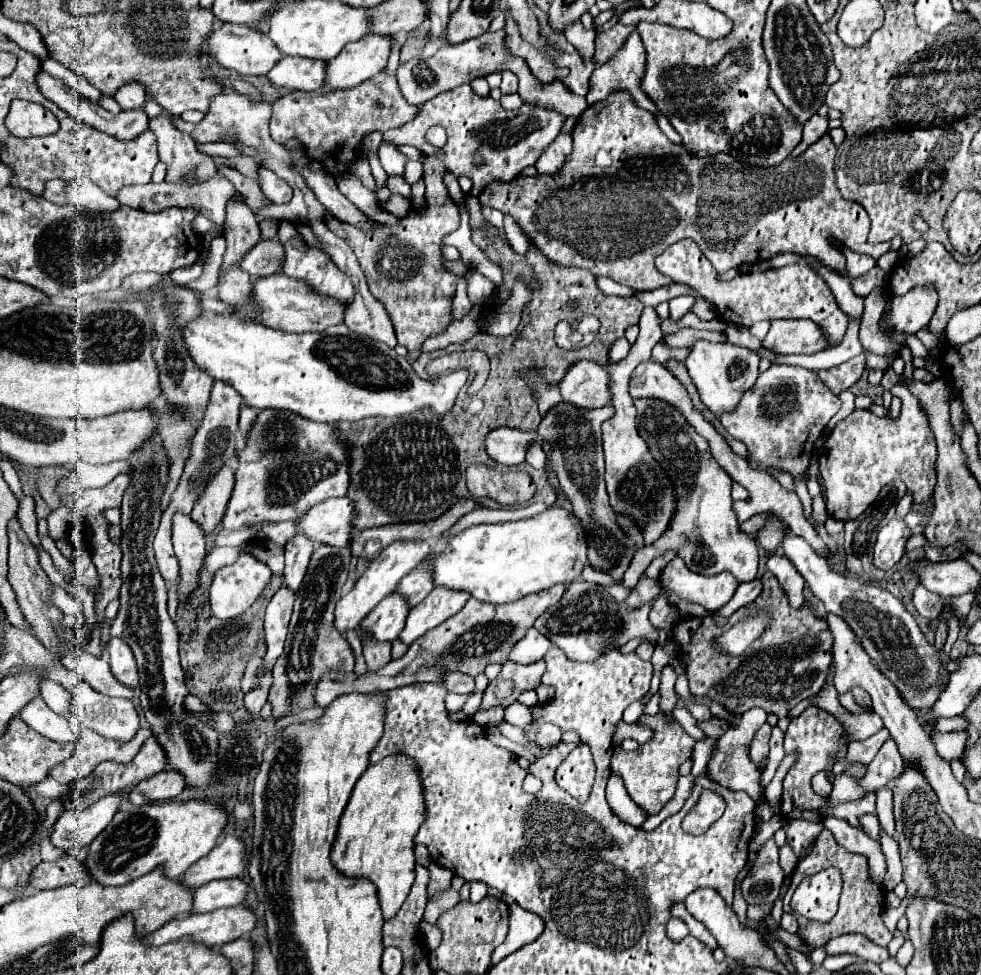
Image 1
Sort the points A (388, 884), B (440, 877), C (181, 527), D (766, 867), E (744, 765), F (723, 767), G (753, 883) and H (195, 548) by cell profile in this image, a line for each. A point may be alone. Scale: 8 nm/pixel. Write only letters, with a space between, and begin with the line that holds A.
A
B
C H
D G
E F

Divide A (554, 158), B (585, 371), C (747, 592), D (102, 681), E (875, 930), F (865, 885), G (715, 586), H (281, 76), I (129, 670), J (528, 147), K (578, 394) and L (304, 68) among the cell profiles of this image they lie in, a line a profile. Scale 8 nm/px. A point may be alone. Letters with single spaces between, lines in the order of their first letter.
A
B K
C
D
E F
G
H L
I
J

